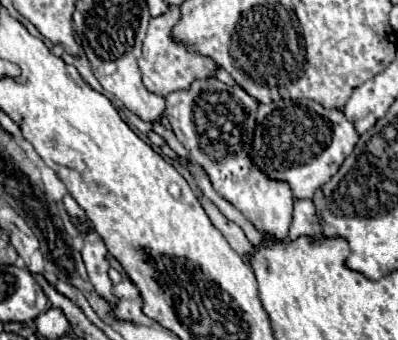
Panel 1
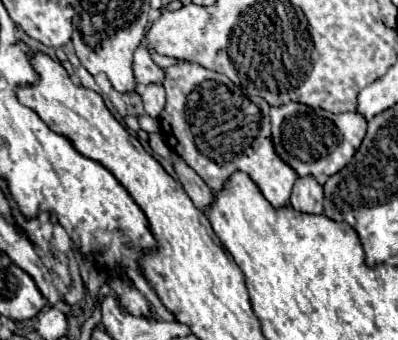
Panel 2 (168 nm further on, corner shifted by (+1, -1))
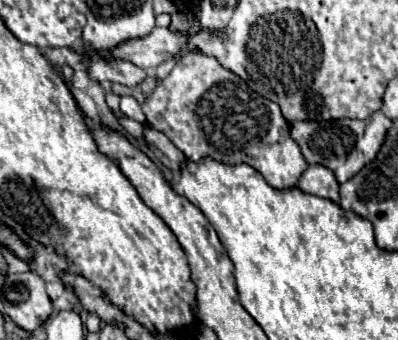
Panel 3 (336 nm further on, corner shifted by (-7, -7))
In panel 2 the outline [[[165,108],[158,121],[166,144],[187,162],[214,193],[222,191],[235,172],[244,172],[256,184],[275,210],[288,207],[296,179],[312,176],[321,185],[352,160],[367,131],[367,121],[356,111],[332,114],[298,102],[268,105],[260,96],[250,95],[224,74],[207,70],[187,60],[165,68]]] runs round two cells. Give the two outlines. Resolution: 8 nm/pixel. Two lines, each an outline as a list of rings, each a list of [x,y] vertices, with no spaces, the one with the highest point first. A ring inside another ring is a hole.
[[[187,60],[165,68],[165,108],[158,121],[166,144],[187,162],[214,193],[222,191],[235,172],[244,172],[275,210],[288,207],[298,174],[274,151],[270,106],[250,95],[224,74]]]
[[[298,102],[269,109],[271,137],[278,157],[295,170],[299,178],[312,176],[321,185],[352,160],[367,131],[367,121],[356,111],[332,114]]]

